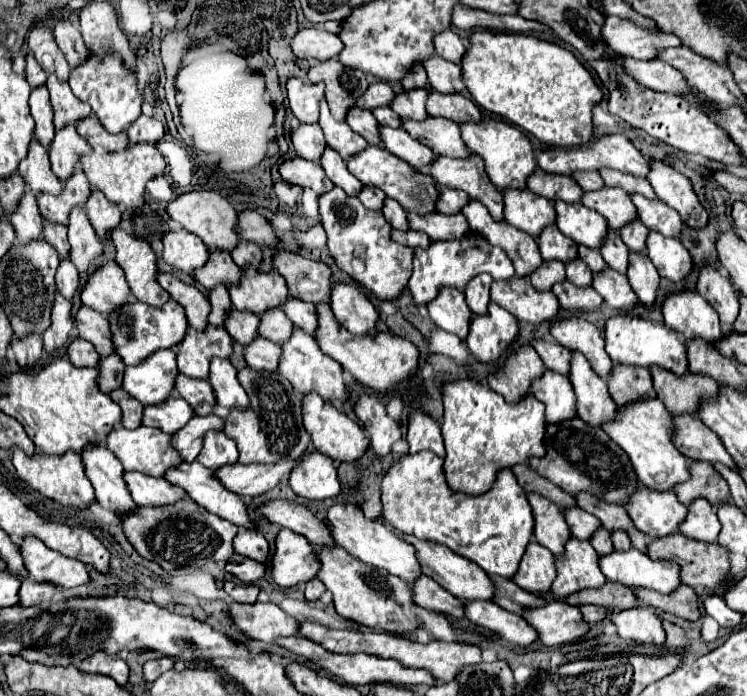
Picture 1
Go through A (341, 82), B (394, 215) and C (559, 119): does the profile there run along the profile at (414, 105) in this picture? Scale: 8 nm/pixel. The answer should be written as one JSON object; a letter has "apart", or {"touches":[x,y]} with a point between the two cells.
{"A":"apart","B":"apart","C":"apart"}

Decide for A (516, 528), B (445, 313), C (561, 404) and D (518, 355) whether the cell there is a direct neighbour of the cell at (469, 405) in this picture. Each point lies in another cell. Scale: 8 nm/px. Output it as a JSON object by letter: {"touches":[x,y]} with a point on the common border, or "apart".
{"A":{"touches":[465,492]},"B":"apart","C":{"touches":[541,403]},"D":{"touches":[502,394]}}

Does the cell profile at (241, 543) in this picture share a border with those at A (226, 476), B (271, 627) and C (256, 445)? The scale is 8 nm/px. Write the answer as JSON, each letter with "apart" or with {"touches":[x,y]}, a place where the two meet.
{"A":"apart","B":"apart","C":"apart"}

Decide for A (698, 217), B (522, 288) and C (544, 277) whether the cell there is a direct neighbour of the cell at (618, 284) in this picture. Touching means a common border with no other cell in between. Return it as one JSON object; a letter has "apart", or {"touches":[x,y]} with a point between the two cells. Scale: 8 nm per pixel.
{"A":"apart","B":"apart","C":"apart"}

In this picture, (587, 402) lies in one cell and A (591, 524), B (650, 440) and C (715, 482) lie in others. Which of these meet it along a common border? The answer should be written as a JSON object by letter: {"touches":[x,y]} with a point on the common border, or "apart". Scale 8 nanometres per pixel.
{"A":"apart","B":{"touches":[612,419]},"C":"apart"}

